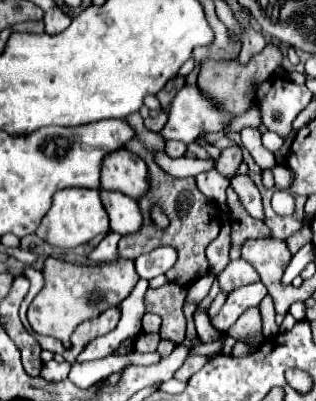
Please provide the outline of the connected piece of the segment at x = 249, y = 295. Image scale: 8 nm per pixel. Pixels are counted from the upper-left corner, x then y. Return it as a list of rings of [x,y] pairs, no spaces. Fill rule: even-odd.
[[[257,282],[253,286],[247,286],[247,288],[237,288],[235,292],[231,292],[227,296],[227,302],[221,308],[221,312],[211,320],[213,326],[219,332],[226,333],[245,310],[249,310],[253,306],[259,306],[261,300],[265,298],[265,294],[267,294],[267,290],[261,282]]]

